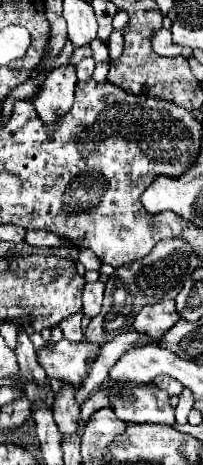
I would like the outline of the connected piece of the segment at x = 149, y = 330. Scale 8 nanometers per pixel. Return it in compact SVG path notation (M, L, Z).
M164 299L160 303L156 303L156 305L142 307L138 311L132 327L140 335L160 337L176 323L178 323L178 317L176 317L176 309L174 309L174 301L172 299Z

